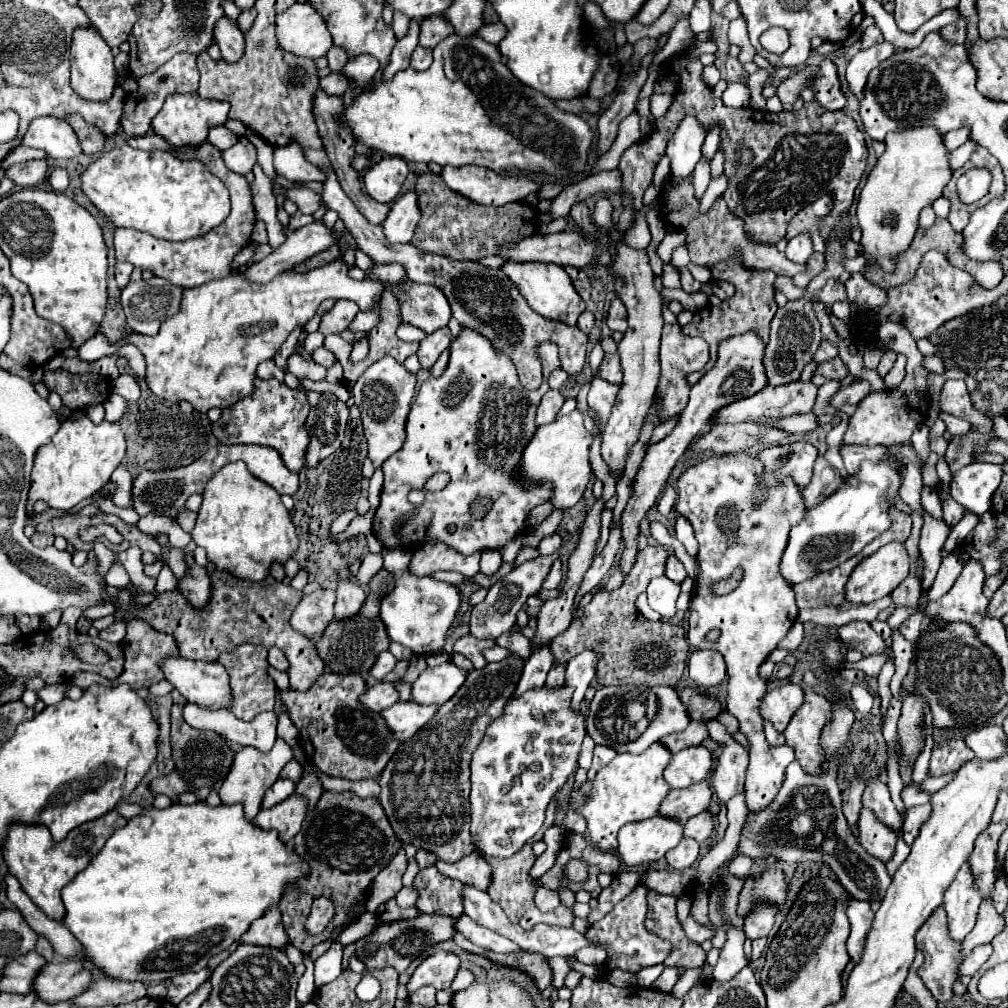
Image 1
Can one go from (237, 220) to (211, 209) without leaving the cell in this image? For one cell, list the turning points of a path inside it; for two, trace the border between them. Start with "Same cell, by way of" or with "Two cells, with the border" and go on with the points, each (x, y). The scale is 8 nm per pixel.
Two cells, with the border (186, 240), (208, 234), (213, 228), (222, 224), (230, 214), (230, 194), (228, 188), (218, 176), (215, 176), (209, 170)

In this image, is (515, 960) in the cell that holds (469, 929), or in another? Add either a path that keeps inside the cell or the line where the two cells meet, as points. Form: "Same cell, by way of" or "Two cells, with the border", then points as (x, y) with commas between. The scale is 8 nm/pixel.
Two cells, with the border (456, 932), (463, 934), (463, 936), (469, 939), (473, 944), (476, 944), (477, 946), (486, 949), (494, 950), (495, 952), (518, 953), (520, 949)

